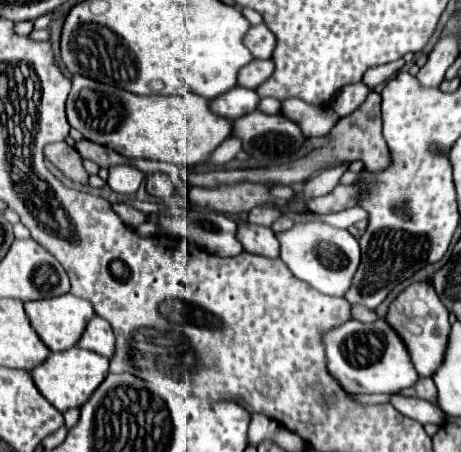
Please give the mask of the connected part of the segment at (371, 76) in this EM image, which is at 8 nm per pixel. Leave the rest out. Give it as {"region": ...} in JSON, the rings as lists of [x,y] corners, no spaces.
{"region":[[[399,58],[399,60],[395,60],[395,62],[385,64],[385,66],[369,68],[369,70],[365,72],[365,76],[363,76],[363,82],[365,82],[369,88],[375,88],[375,86],[387,82],[389,78],[393,78],[393,76],[395,76],[403,66],[405,66],[405,60]]]}

